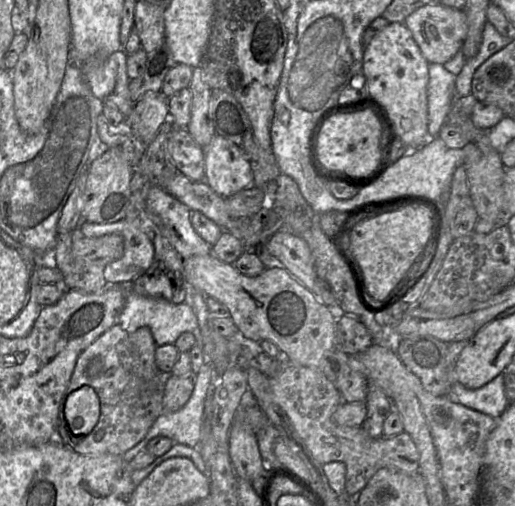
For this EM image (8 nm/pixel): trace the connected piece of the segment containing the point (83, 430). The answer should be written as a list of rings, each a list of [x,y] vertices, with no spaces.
[[[84,385],[72,392],[64,402],[63,415],[73,435],[89,434],[100,417],[100,401],[94,389]]]

